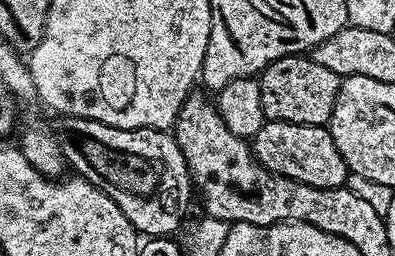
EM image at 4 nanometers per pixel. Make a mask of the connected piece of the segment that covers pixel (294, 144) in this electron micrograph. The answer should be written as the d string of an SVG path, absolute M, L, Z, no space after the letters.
M267 120L253 138L253 151L270 172L314 188L341 188L349 180L347 163L341 158L341 150L337 150L337 142L333 142L330 127L321 124Z

